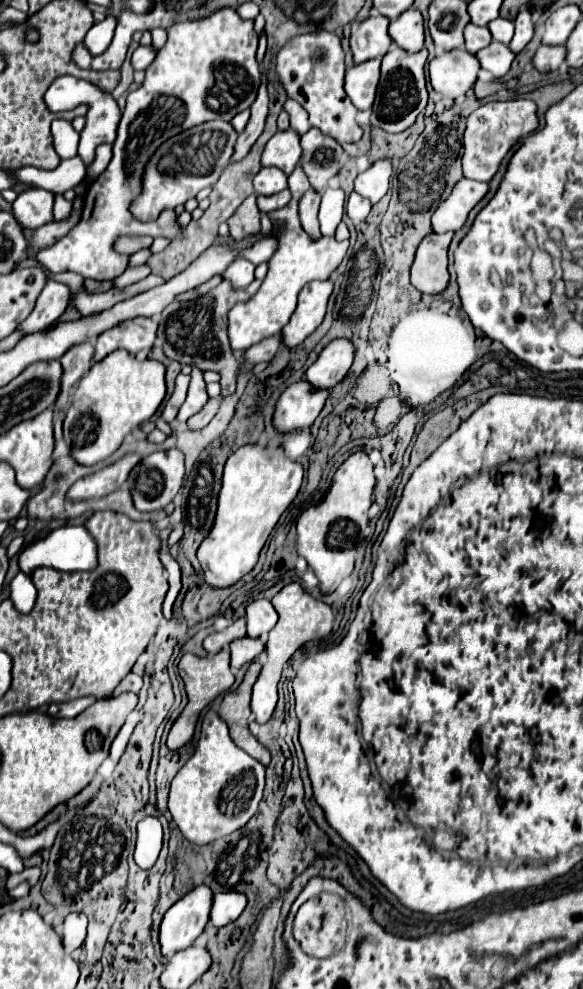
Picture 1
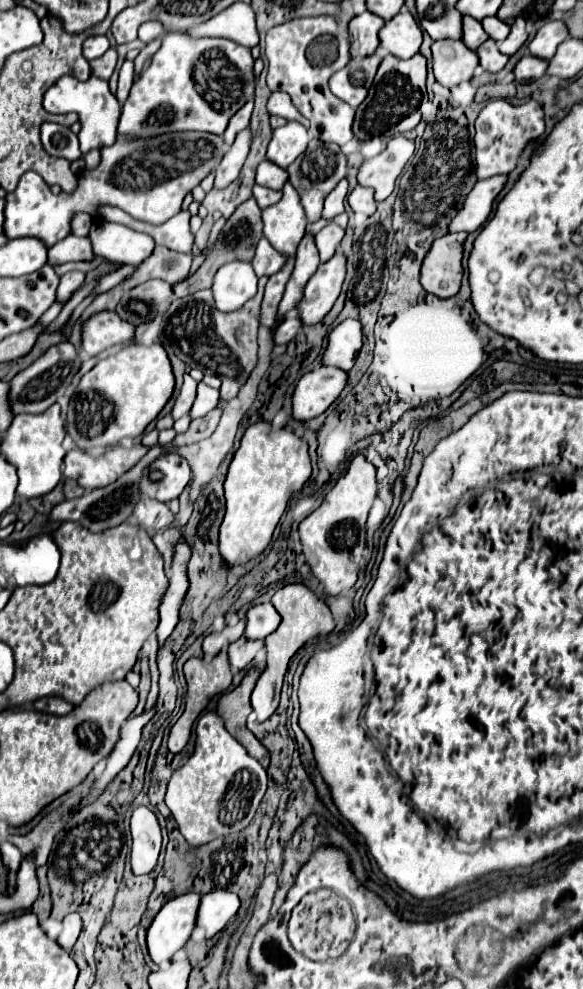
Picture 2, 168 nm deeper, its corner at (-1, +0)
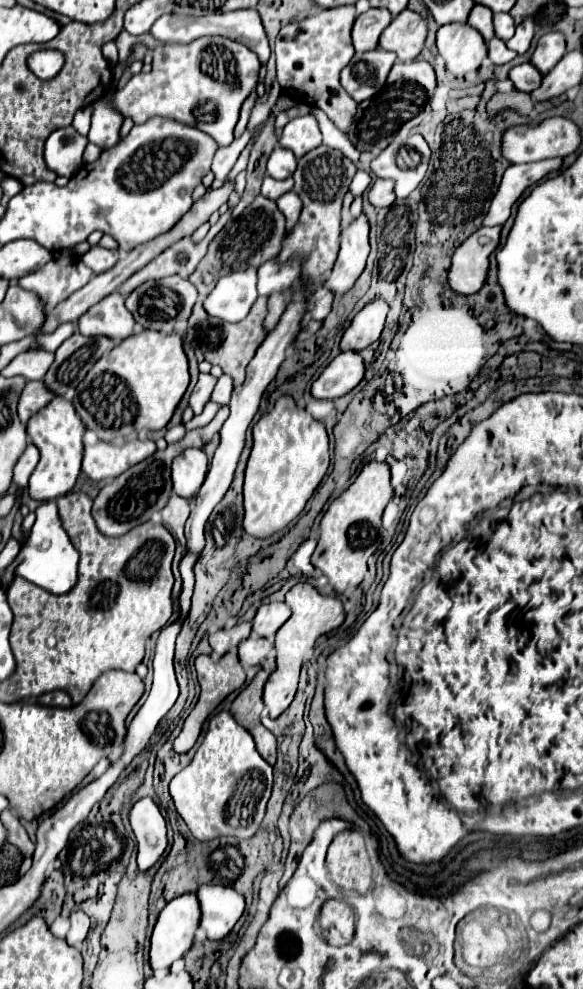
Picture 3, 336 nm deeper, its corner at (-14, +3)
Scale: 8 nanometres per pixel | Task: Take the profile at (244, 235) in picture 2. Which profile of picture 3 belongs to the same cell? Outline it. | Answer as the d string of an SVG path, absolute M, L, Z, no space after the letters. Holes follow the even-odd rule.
M258 195L252 205L248 205L244 209L244 213L226 223L224 229L214 237L214 241L208 247L206 257L200 261L200 265L196 267L196 273L190 277L192 285L196 285L198 293L202 297L206 297L214 285L218 283L220 277L238 271L238 269L246 269L248 265L256 265L260 267L264 261L276 257L282 249L282 241L284 241L284 215L280 213L280 209L276 207L274 201Z

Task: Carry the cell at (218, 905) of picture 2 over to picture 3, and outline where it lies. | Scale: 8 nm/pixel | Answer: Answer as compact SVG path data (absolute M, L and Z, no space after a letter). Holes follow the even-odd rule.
M202 885L196 891L196 895L200 901L200 909L202 909L200 927L208 933L208 939L224 939L244 913L244 895L238 893L236 889L224 887L224 885Z

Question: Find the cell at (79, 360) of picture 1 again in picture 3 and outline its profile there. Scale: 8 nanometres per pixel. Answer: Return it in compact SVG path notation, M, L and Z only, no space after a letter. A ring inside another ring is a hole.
M208 233L208 237L204 237L198 243L194 243L192 237L184 237L184 239L176 241L166 251L162 251L156 259L152 259L146 267L136 271L118 289L118 293L130 295L138 285L142 285L146 281L164 279L164 277L170 277L170 275L178 275L182 279L188 279L194 273L194 269L198 267L198 263L202 261L202 257L206 255L212 239L214 239L214 233Z

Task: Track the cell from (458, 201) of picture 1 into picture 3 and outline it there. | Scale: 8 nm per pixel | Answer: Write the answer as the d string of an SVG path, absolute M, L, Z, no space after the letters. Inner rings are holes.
M548 159L548 161L536 161L536 163L524 163L524 165L510 165L504 171L500 187L492 199L492 205L482 225L488 225L488 227L504 225L506 219L510 217L512 205L518 201L524 189L538 183L548 171L558 169L560 163L562 159Z

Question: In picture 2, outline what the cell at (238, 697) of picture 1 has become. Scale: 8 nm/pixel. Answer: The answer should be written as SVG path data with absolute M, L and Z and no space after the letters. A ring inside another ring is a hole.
M257 666L249 668L249 672L241 680L241 684L235 690L231 690L219 698L217 714L225 720L225 728L229 730L231 736L235 736L243 744L243 748L249 752L249 756L253 756L255 760L259 760L259 764L263 764L263 768L267 768L269 766L267 748L245 726L245 720L251 714L249 696L251 696L251 690L255 688L259 674L261 674L261 670Z

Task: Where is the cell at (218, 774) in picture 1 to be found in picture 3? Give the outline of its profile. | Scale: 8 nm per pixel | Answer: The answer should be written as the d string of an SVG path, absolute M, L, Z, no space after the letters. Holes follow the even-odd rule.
M220 711L210 719L208 733L202 745L198 747L194 759L186 769L182 769L170 781L170 795L174 799L176 811L180 813L190 833L198 841L210 841L222 835L236 835L236 837L254 835L266 813L270 793L272 793L272 767L256 751L252 735L242 725L238 725L228 711ZM244 775L246 775L246 781L250 777L254 795L246 799L242 813L236 815L228 807L228 803L232 799L236 785L242 781Z

